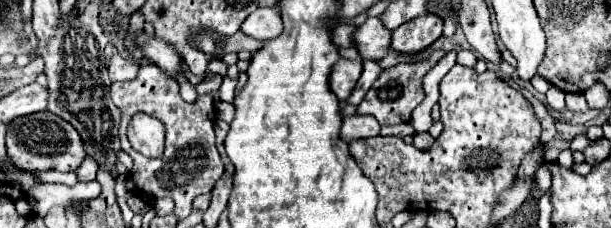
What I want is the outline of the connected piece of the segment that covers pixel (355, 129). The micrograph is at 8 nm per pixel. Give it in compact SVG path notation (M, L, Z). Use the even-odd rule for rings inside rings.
M349 116L343 120L341 132L339 132L343 142L351 142L357 138L373 138L379 136L379 122L373 116Z

